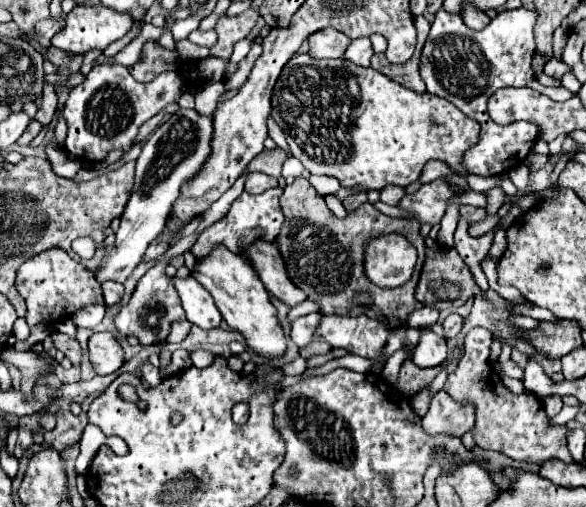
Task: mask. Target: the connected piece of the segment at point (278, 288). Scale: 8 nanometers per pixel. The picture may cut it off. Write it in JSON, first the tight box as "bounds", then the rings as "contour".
{"bounds":[246,239,306,307],"contour":[[[258,239],[258,243],[254,243],[254,247],[250,247],[250,251],[246,251],[246,257],[250,259],[254,271],[258,273],[258,277],[262,279],[262,283],[270,295],[278,297],[280,301],[284,301],[290,307],[294,307],[306,299],[306,293],[300,291],[288,279],[284,261],[274,243],[266,243],[266,241]]]}

